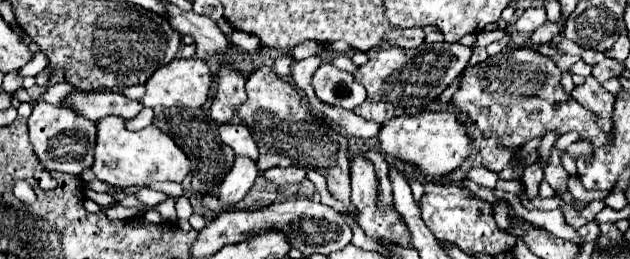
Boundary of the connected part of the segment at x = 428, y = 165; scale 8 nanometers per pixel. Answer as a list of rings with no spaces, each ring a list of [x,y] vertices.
[[[420,112],[414,116],[400,116],[392,118],[392,122],[386,122],[378,134],[380,146],[386,154],[394,158],[402,158],[406,162],[416,164],[424,174],[430,176],[442,176],[450,174],[452,170],[460,168],[462,162],[472,152],[472,140],[464,128],[464,124],[458,120],[452,112]]]

